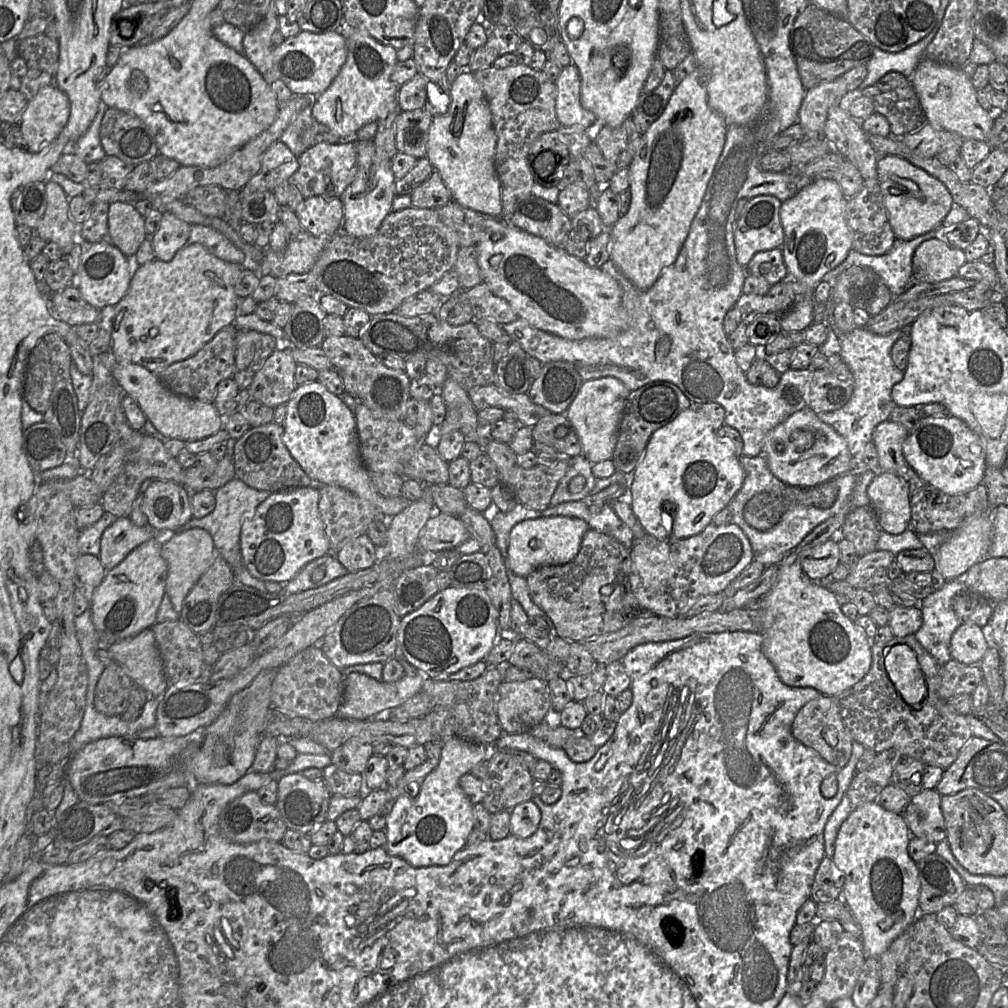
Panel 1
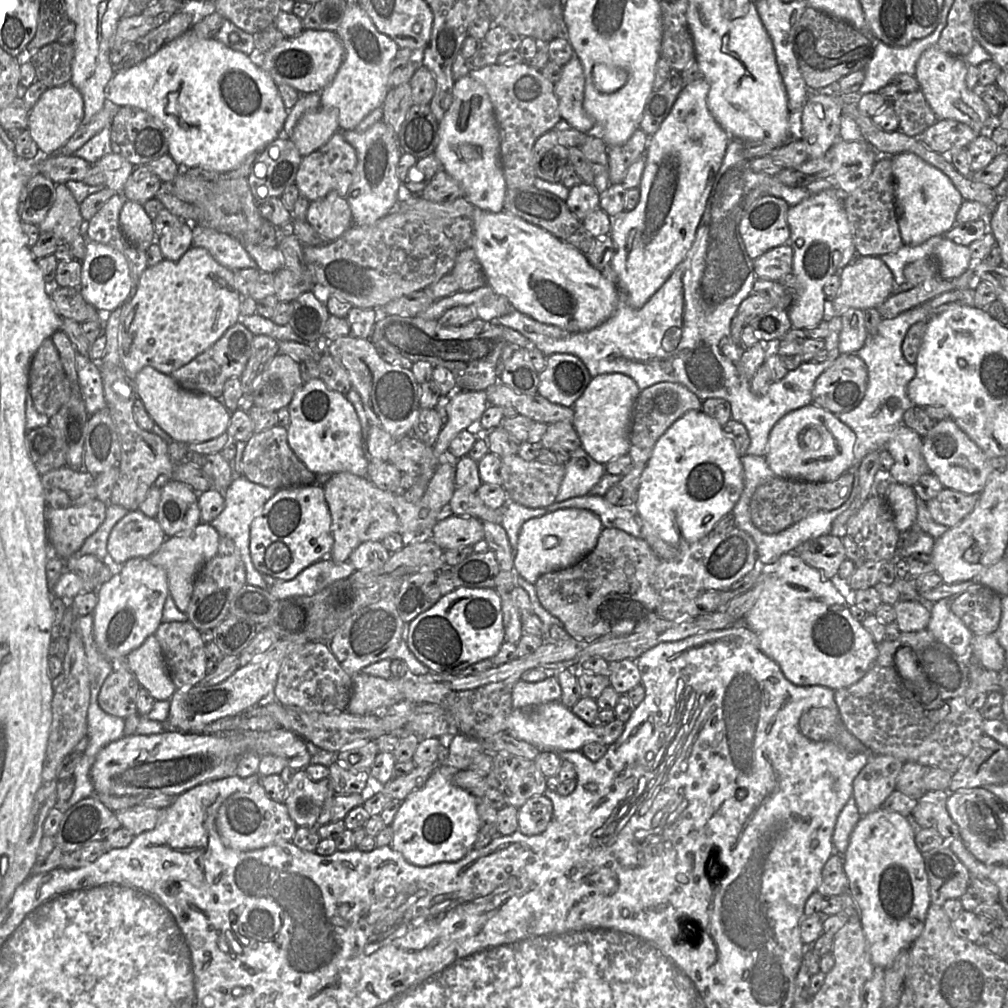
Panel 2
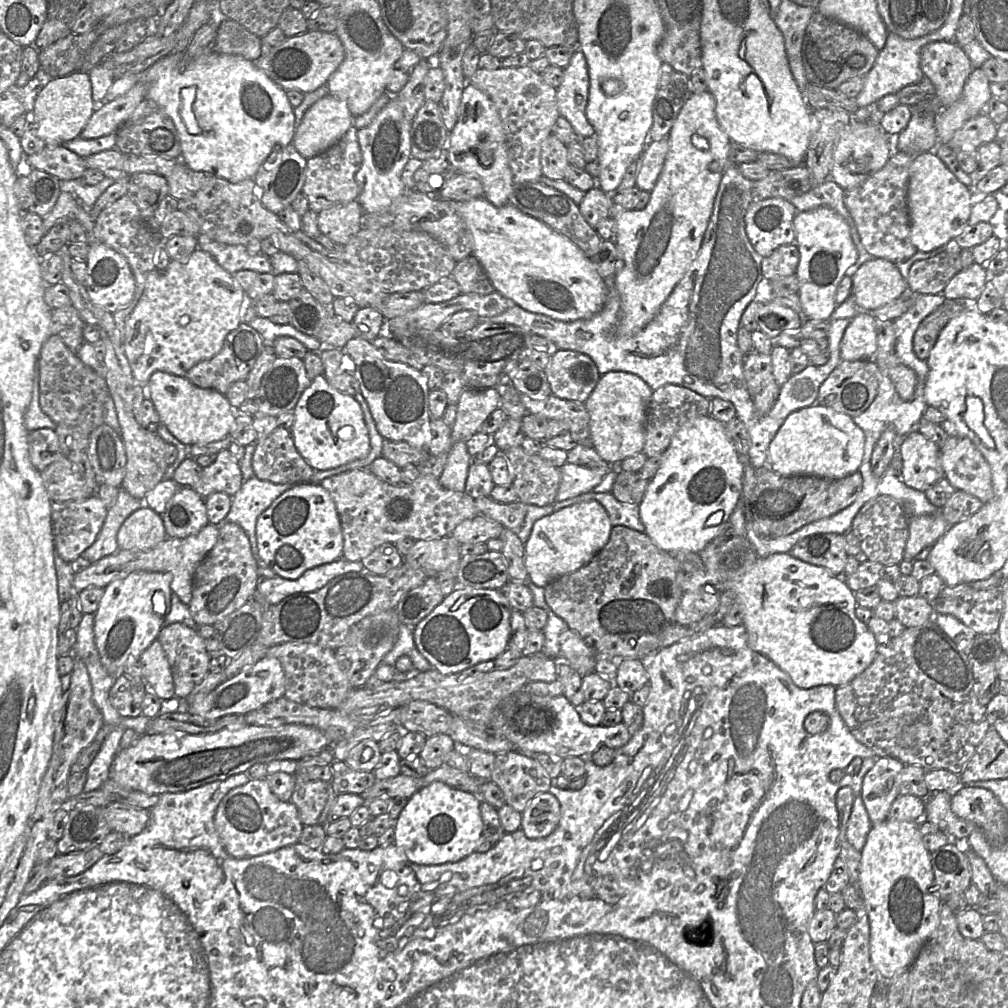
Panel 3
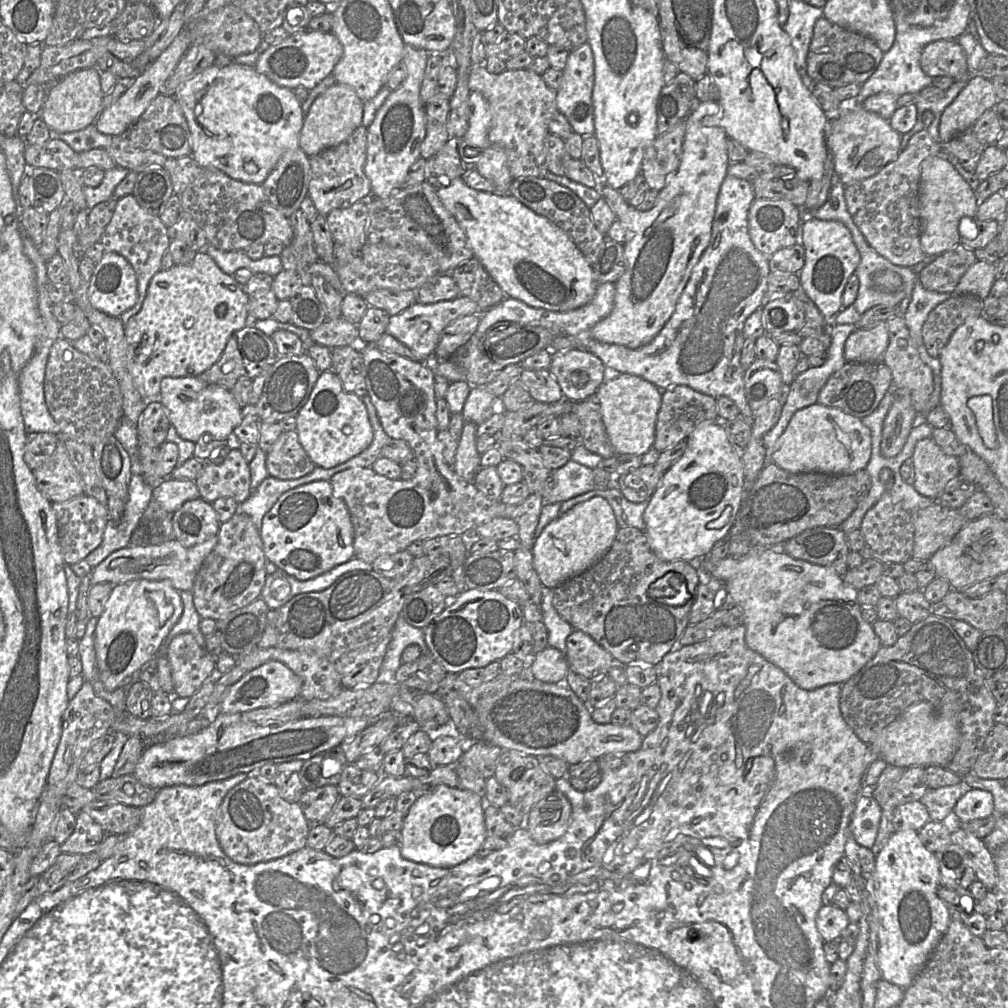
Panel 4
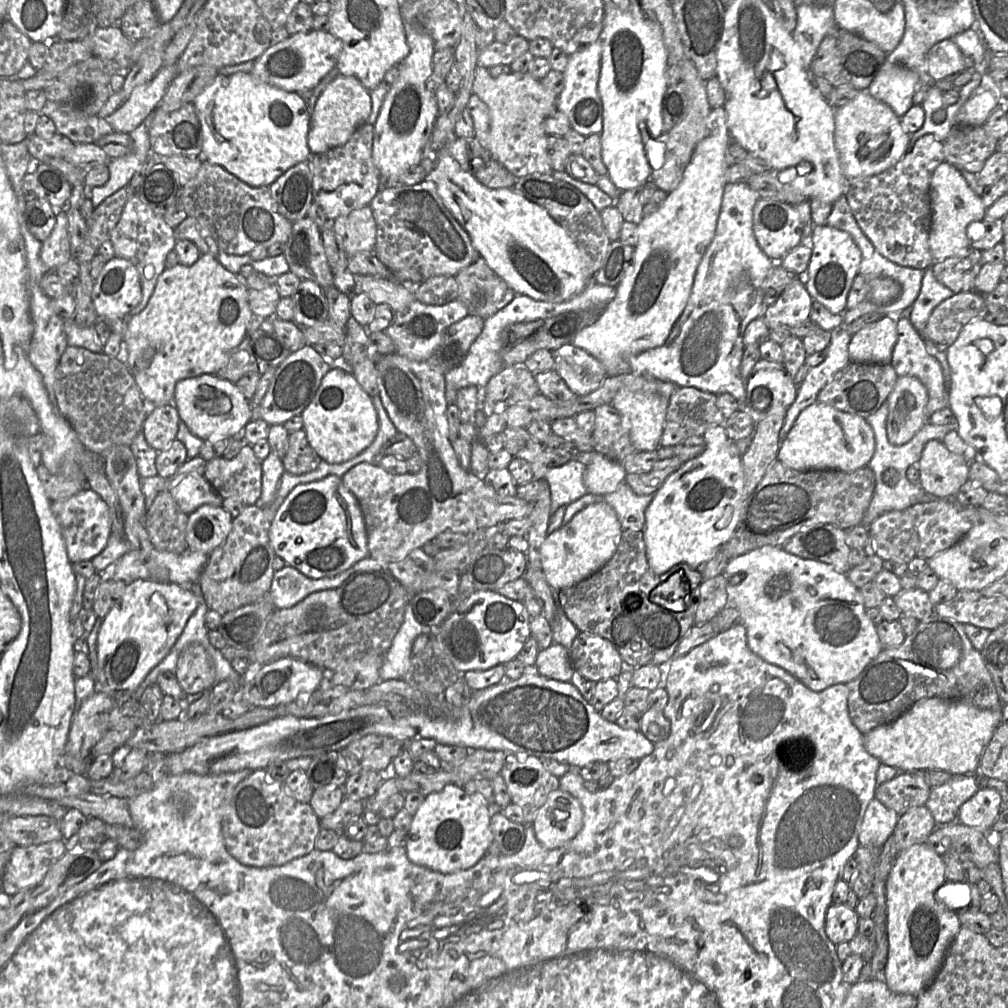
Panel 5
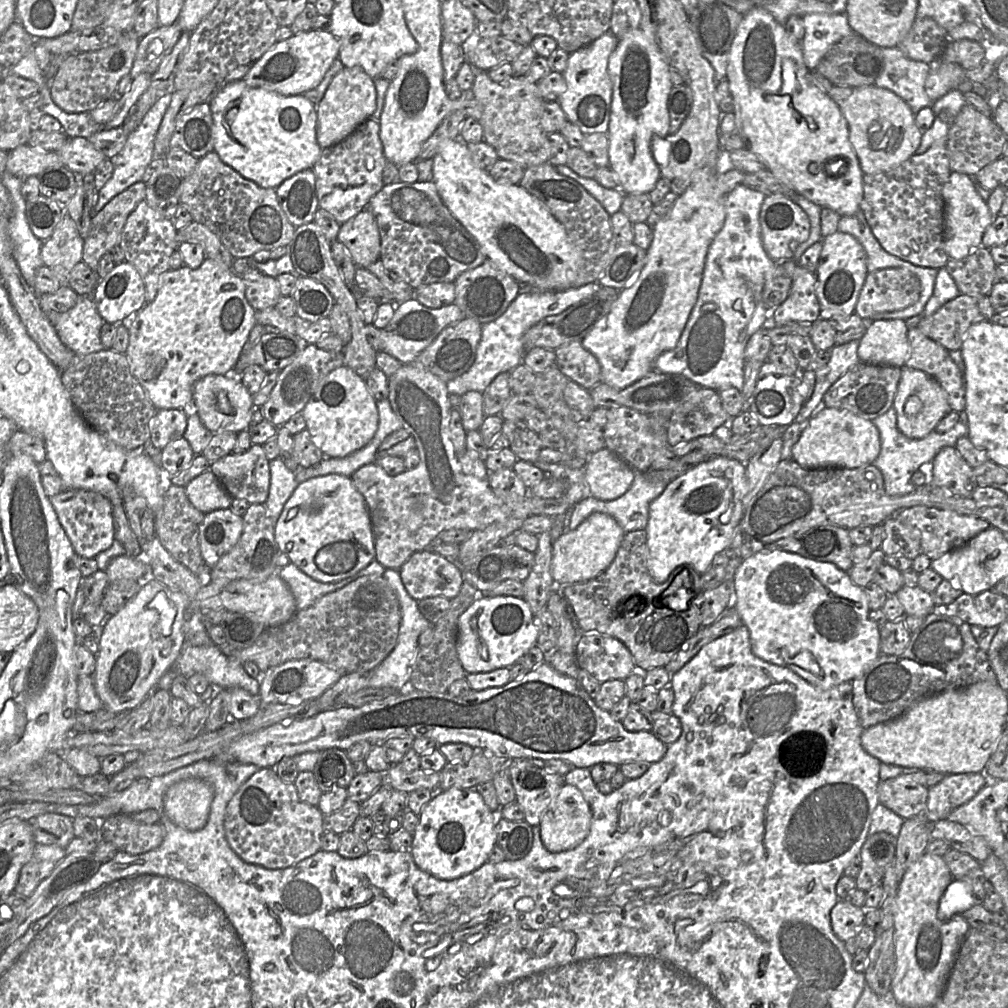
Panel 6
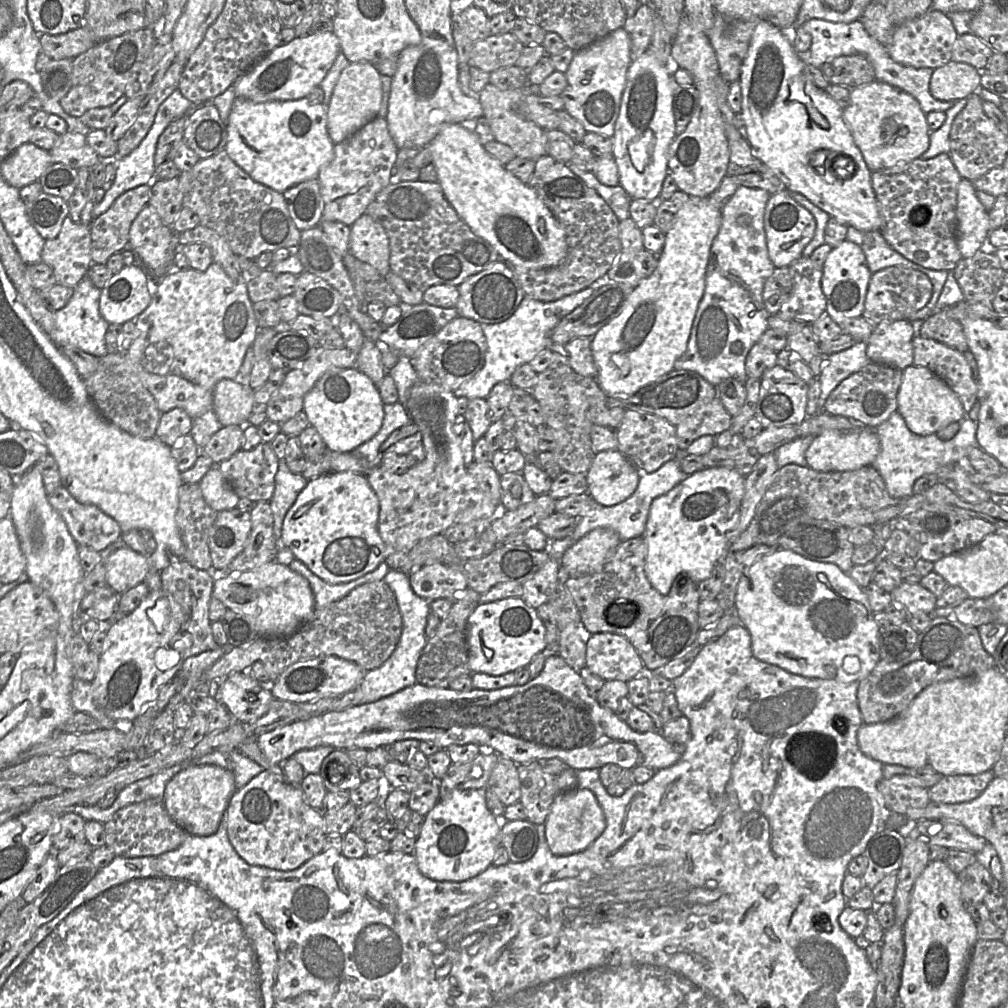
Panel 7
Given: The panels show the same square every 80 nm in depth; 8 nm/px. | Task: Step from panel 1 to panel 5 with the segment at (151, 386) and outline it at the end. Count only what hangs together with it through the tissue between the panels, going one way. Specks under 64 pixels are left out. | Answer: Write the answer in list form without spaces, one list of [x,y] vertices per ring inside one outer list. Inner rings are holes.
[[[202,374],[178,381],[173,405],[177,408],[181,421],[194,435],[203,440],[210,436],[240,436],[251,420],[250,400],[235,383],[215,374]]]

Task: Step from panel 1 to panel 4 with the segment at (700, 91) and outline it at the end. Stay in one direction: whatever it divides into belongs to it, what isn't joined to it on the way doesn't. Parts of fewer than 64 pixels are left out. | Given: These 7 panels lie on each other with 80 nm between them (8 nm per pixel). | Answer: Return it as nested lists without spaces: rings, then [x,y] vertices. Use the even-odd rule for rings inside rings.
[[[696,101],[686,117],[680,165],[666,186],[659,191],[656,204],[649,211],[631,207],[618,190],[605,184],[601,194],[615,213],[616,219],[626,229],[627,242],[623,244],[626,269],[615,283],[612,311],[589,330],[591,338],[631,349],[639,348],[651,342],[673,314],[695,265],[709,244],[718,193],[731,164],[728,156],[729,138],[720,125],[720,113],[721,106],[717,101]]]

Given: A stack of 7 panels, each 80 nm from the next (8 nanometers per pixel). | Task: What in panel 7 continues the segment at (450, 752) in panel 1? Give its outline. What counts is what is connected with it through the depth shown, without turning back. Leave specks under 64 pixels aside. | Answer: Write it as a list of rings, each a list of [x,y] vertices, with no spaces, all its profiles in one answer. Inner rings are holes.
[[[454,790],[425,815],[414,848],[418,869],[435,881],[462,882],[474,878],[492,865],[500,833],[501,819],[488,809],[482,790]]]

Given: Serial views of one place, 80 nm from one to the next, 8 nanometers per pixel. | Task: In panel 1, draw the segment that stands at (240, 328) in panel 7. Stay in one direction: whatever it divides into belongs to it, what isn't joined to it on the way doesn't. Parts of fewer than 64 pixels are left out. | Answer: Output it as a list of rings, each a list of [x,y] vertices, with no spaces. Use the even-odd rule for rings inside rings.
[[[193,243],[193,244],[186,244],[184,247],[182,247],[181,249],[179,249],[176,254],[174,255],[174,257],[167,262],[163,262],[160,260],[152,260],[148,263],[142,264],[140,266],[138,266],[138,268],[136,269],[134,275],[130,278],[130,287],[126,293],[126,295],[114,306],[106,306],[101,310],[101,317],[100,320],[98,321],[98,324],[100,326],[100,328],[104,328],[105,331],[110,333],[111,336],[111,350],[115,356],[115,359],[117,361],[117,363],[130,363],[130,364],[137,364],[140,366],[145,367],[147,370],[151,371],[154,374],[158,374],[159,372],[161,372],[162,370],[164,370],[165,368],[167,368],[168,366],[170,366],[171,364],[175,363],[175,362],[179,362],[182,360],[185,360],[191,356],[193,356],[194,354],[196,354],[200,349],[203,348],[203,346],[208,343],[220,330],[222,330],[224,327],[233,325],[236,316],[238,315],[237,313],[237,299],[239,298],[236,293],[235,293],[235,285],[237,280],[239,279],[239,276],[241,275],[241,273],[243,272],[243,270],[246,267],[252,267],[251,265],[248,266],[243,266],[237,263],[231,263],[231,262],[226,262],[223,261],[219,258],[217,258],[215,255],[213,255],[206,247],[204,247],[203,245],[199,244],[199,243]]]

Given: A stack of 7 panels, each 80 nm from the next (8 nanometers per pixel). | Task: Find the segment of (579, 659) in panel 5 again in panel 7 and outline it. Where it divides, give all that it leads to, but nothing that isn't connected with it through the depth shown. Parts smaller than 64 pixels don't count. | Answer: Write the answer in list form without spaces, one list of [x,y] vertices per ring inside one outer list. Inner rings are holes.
[[[610,632],[590,634],[586,640],[585,667],[603,680],[628,682],[644,664],[624,636]]]

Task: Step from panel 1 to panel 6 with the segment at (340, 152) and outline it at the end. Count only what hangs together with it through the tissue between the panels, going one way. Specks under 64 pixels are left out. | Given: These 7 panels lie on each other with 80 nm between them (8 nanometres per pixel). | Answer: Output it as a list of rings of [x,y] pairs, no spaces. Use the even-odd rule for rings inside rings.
[[[368,119],[343,141],[323,149],[311,168],[315,175],[319,208],[332,215],[339,224],[366,209],[370,199],[384,187],[382,174],[387,162],[379,121]]]

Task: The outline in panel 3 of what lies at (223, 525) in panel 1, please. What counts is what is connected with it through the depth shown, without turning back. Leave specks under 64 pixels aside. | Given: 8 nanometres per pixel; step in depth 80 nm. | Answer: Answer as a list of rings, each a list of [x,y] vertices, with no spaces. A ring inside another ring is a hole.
[[[253,476],[245,480],[239,491],[231,497],[231,508],[224,521],[233,522],[241,526],[249,538],[252,553],[258,564],[258,573],[260,580],[265,579],[260,576],[260,568],[265,568],[266,565],[258,555],[256,541],[256,522],[262,512],[264,512],[281,494],[292,488],[290,484],[274,484],[269,481],[260,480]]]

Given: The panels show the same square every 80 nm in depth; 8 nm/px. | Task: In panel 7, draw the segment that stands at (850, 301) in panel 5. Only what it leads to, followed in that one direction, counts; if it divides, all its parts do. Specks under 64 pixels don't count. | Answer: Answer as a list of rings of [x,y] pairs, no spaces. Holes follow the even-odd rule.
[[[890,266],[871,275],[862,316],[873,327],[881,322],[908,320],[931,299],[933,285],[929,277],[904,266]]]

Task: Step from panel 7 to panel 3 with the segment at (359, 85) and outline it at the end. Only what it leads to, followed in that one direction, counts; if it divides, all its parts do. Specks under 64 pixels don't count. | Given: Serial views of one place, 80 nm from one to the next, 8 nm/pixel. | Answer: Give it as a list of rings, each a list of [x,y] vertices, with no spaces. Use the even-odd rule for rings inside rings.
[[[327,94],[305,112],[292,143],[306,159],[314,157],[336,144],[353,126],[354,118],[346,102]]]

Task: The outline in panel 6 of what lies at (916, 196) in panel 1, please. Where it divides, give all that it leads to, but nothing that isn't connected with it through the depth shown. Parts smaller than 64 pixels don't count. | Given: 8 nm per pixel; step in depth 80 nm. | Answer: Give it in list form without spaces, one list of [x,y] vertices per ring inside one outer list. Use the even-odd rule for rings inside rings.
[[[952,171],[942,189],[944,200],[944,245],[950,259],[959,260],[980,247],[982,236],[994,217],[987,203],[975,191],[973,179],[964,173]]]

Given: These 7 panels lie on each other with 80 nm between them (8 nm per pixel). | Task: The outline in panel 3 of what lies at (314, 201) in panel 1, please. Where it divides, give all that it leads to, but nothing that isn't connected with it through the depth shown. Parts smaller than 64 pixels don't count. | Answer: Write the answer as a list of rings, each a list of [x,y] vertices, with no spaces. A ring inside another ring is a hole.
[[[357,200],[318,213],[320,232],[338,244],[347,244],[362,229],[363,210]]]

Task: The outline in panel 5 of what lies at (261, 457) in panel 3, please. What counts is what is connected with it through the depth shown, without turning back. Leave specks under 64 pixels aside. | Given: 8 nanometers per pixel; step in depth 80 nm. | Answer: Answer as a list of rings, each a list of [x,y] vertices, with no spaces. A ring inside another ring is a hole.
[[[301,429],[289,434],[288,449],[281,460],[285,472],[301,475],[317,468],[322,459],[309,444],[305,430]]]

